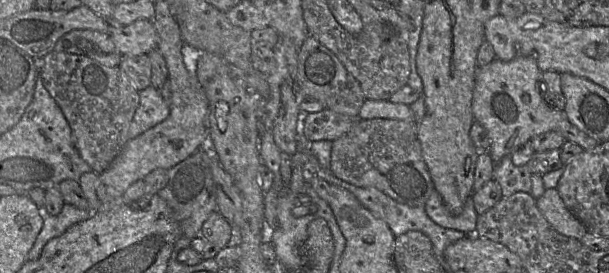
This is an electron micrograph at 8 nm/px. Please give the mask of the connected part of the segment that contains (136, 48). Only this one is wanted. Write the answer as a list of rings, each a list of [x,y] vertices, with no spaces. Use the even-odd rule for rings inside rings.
[[[138,19],[110,35],[121,55],[148,54],[158,47],[158,33],[153,20]]]

